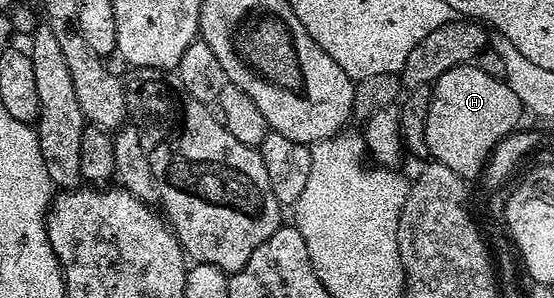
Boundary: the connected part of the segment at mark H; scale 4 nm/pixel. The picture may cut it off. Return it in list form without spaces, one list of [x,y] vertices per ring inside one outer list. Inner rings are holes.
[[[470,64],[443,72],[432,84],[431,108],[427,108],[427,148],[436,161],[466,180],[476,179],[493,149],[518,129],[523,107],[509,83]]]

